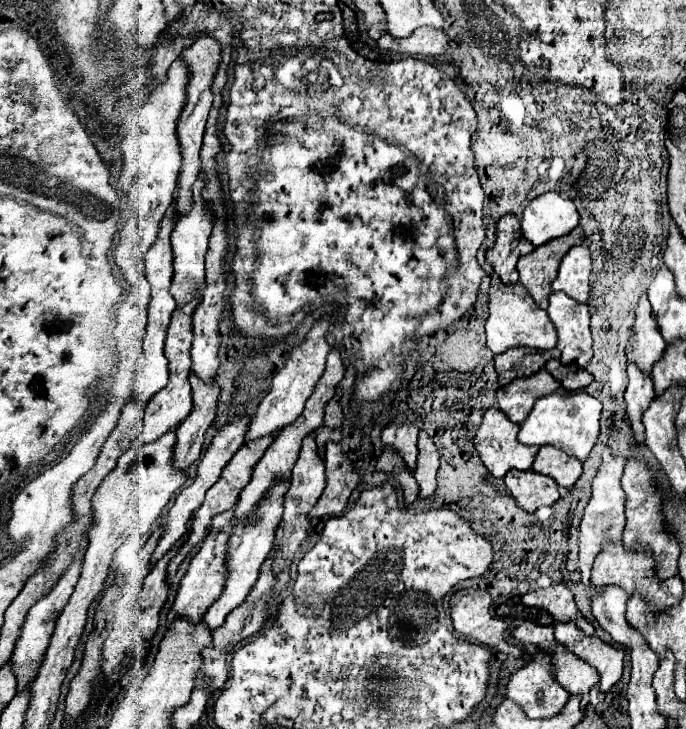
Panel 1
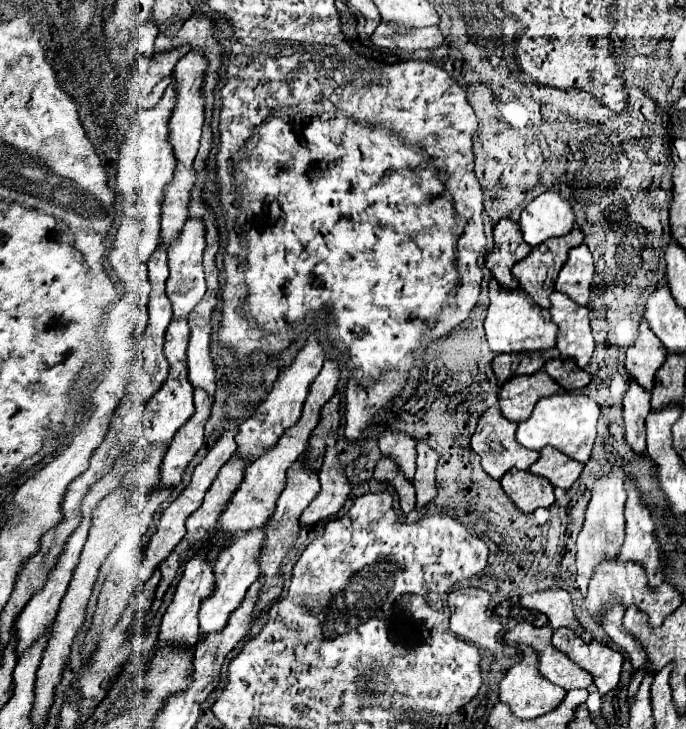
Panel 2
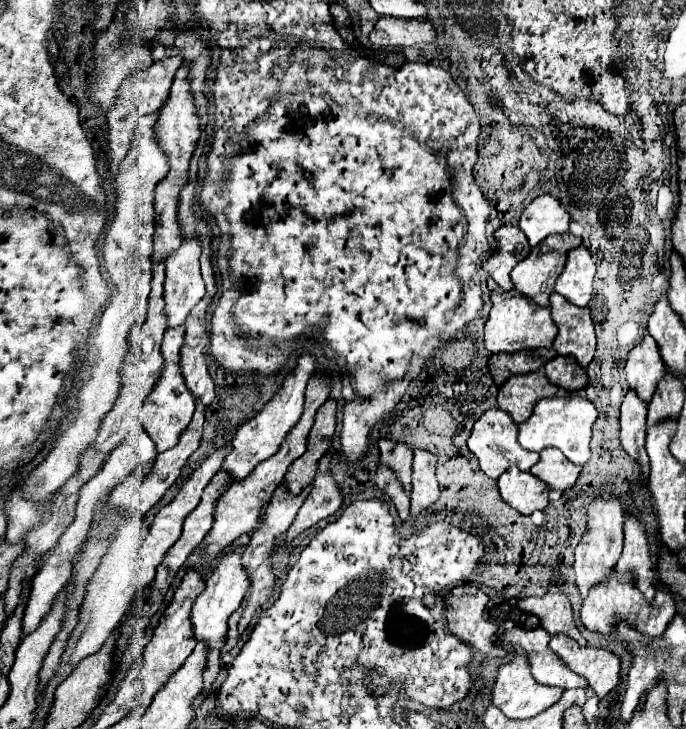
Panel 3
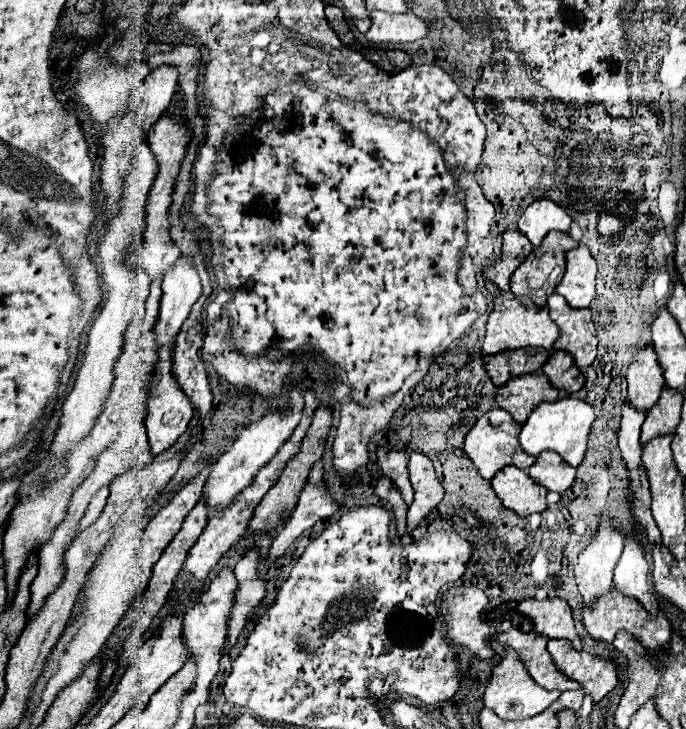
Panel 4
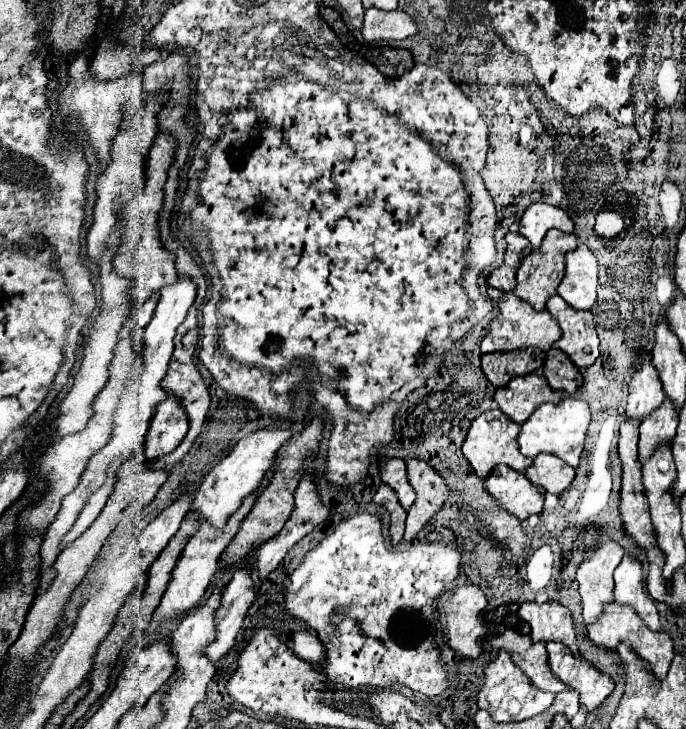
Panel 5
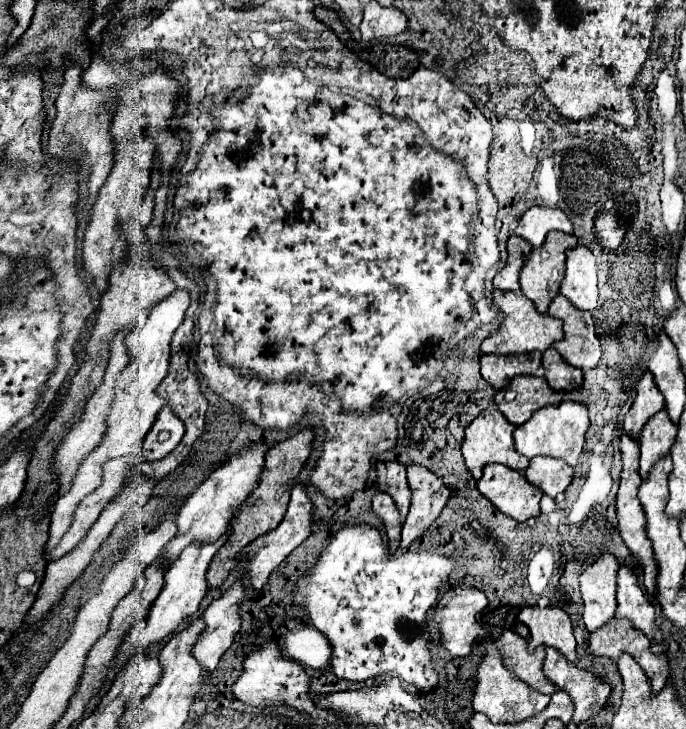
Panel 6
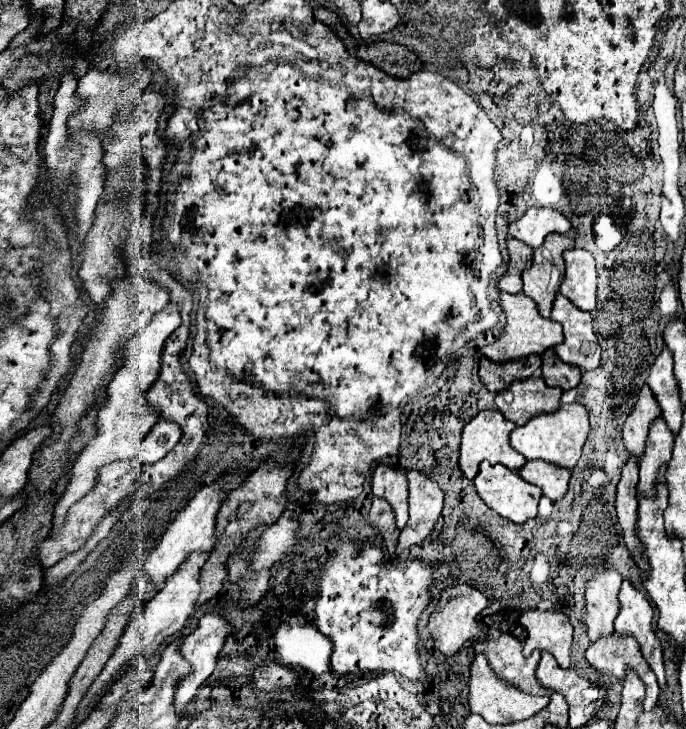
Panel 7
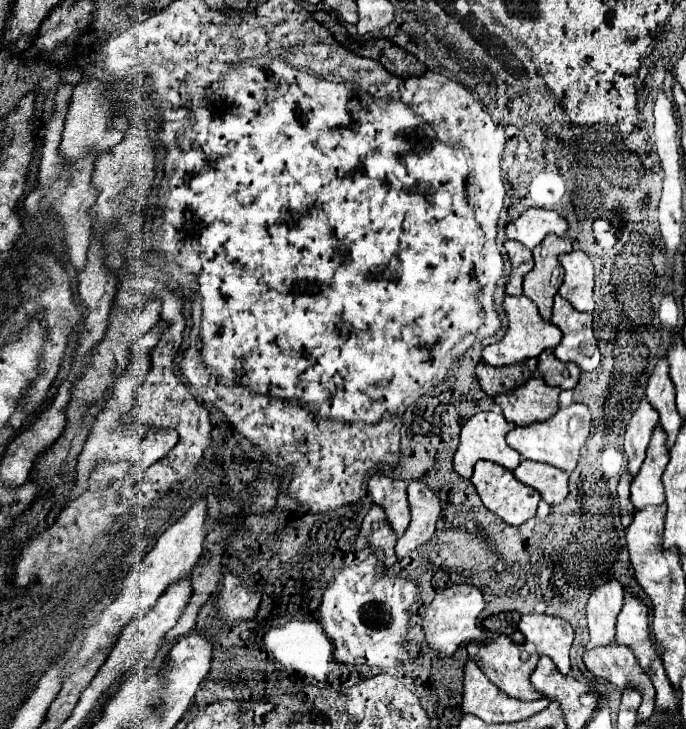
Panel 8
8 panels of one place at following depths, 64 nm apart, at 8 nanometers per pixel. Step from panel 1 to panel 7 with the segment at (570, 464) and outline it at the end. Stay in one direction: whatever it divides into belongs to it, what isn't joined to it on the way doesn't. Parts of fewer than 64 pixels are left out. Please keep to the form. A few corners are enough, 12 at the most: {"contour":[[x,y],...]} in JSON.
{"contour":[[526,462],[518,474],[558,502],[568,488],[570,470],[544,462]]}

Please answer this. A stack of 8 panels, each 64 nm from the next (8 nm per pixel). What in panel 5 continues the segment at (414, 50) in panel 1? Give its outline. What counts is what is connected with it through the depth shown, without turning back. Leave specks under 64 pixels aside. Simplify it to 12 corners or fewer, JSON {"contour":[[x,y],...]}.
{"contour":[[368,8],[362,36],[402,40],[416,34],[402,10]]}

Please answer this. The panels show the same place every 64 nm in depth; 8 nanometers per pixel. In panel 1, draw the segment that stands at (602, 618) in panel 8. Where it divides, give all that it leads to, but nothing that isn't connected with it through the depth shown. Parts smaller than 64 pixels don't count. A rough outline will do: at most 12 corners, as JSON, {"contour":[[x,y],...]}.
{"contour":[[616,456],[592,480],[580,524],[584,588],[602,544],[624,532],[626,460]]}

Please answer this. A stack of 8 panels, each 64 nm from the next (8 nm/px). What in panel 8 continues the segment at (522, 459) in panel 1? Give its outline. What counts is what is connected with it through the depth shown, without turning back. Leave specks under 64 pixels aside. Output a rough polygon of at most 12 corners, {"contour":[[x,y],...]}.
{"contour":[[480,412],[460,430],[454,470],[470,478],[476,460],[508,470],[520,454],[506,444],[514,424]]}

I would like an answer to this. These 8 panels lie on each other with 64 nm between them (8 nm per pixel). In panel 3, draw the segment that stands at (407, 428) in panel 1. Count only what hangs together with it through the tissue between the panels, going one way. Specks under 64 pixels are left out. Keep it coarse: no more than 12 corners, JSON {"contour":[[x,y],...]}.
{"contour":[[380,440],[380,462],[410,494],[412,450]]}

